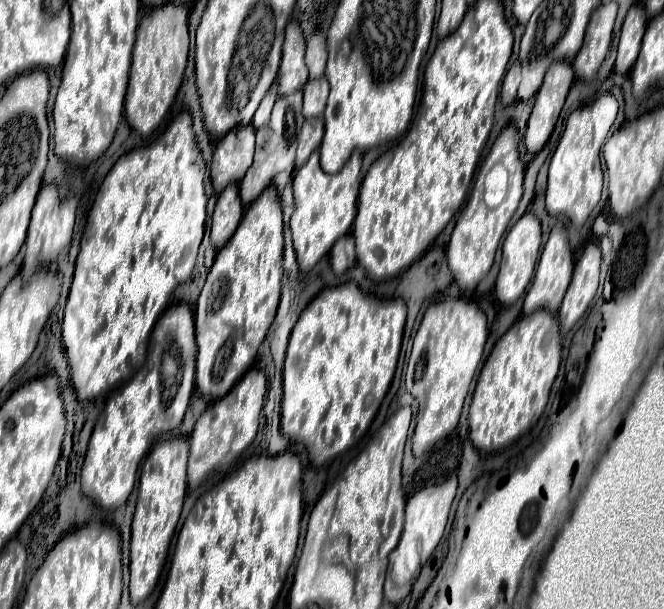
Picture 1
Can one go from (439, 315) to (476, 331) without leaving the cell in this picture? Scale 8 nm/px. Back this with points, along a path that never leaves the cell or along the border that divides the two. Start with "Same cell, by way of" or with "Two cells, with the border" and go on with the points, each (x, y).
Same cell, by way of (453, 304), (463, 320)

